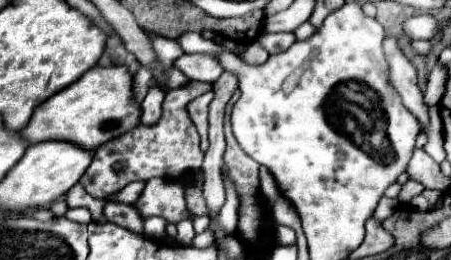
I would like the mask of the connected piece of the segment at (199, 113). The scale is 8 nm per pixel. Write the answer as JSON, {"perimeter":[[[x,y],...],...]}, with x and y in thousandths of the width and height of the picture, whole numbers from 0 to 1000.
{"perimeter":[[[459,354],[450,369],[441,369],[437,385],[428,385],[419,400],[419,438],[424,438],[424,462],[428,477],[437,485],[437,508],[446,523],[446,577],[459,585],[459,492],[463,492],[463,469],[459,469],[459,431],[463,431],[463,400],[472,385],[472,354]]]}

